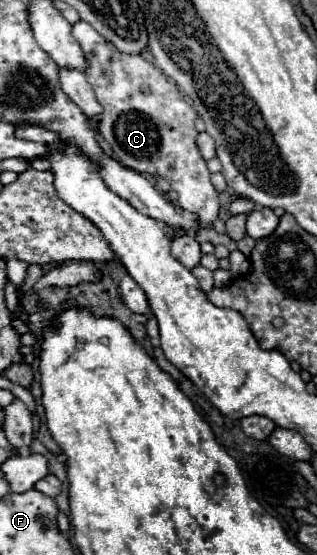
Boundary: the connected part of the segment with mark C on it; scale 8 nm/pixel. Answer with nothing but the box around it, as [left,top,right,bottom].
[72,21,220,225]

